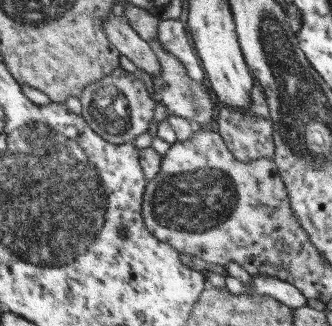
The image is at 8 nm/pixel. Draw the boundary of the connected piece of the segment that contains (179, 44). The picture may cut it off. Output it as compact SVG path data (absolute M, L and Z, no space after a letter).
M179 18L160 21L157 39L167 52L171 52L173 56L177 56L183 62L186 73L194 81L197 80L199 84L203 84L207 73L203 70L198 52L195 52L195 48L191 46L191 40L185 32L185 24Z

